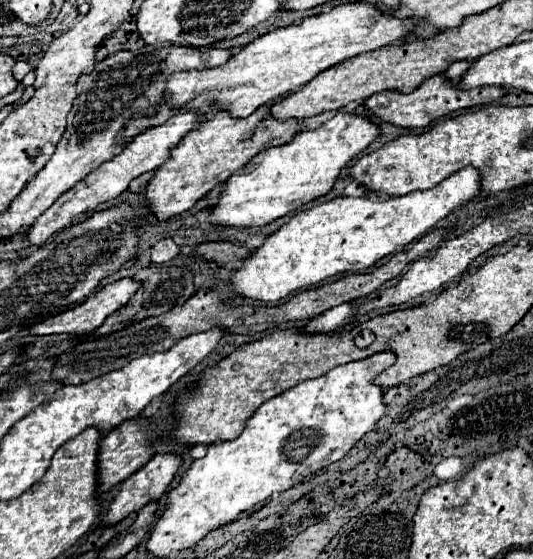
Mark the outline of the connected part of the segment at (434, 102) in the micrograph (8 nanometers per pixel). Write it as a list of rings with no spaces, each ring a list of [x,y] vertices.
[[[434,75],[430,79],[426,79],[416,91],[404,95],[404,93],[396,93],[396,91],[382,91],[378,95],[372,95],[364,101],[366,109],[370,109],[376,117],[382,117],[384,121],[392,123],[394,127],[404,127],[404,129],[422,129],[428,127],[432,121],[458,111],[458,109],[466,109],[466,107],[474,107],[474,105],[484,105],[484,103],[492,103],[498,101],[504,95],[502,87],[478,87],[478,89],[468,89],[462,91],[454,85],[450,85],[450,81],[444,75]]]

